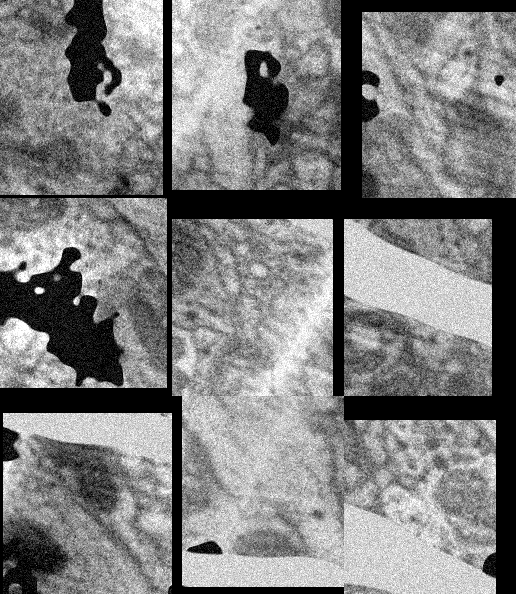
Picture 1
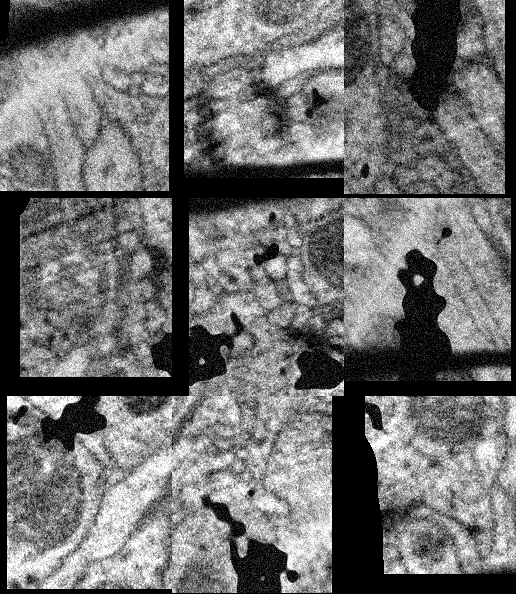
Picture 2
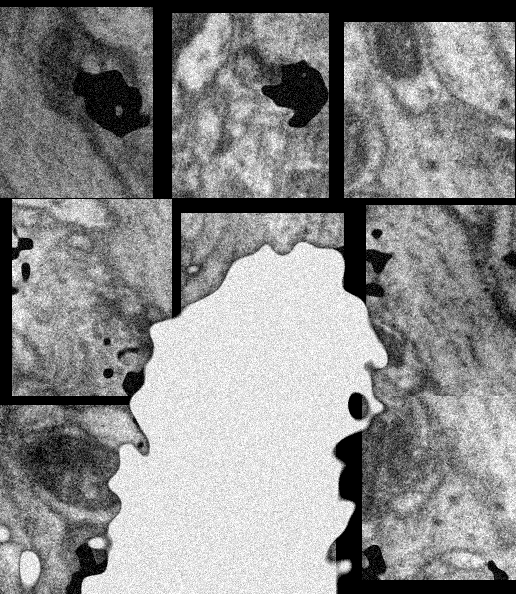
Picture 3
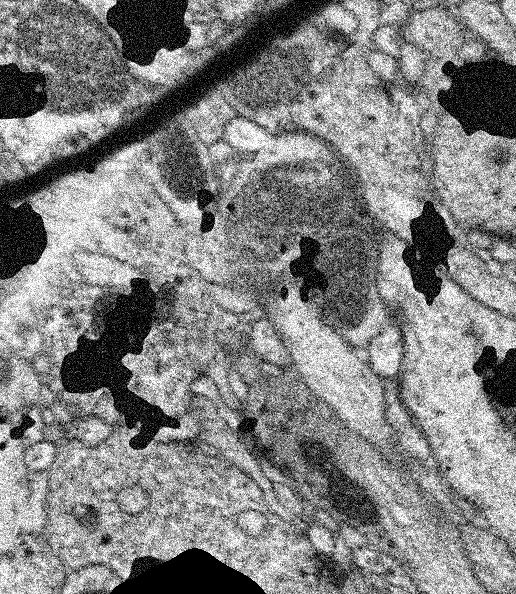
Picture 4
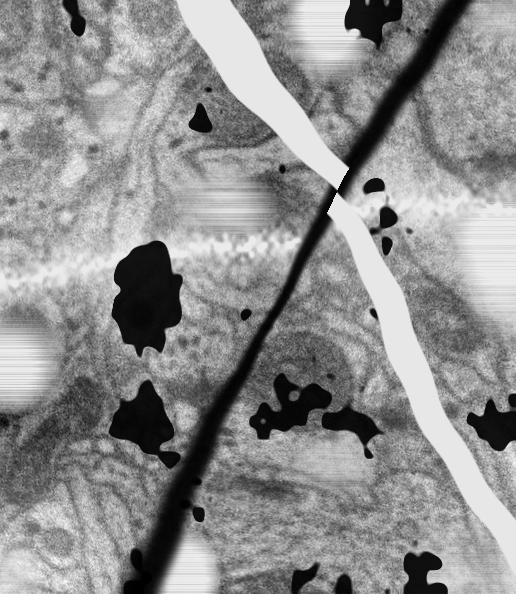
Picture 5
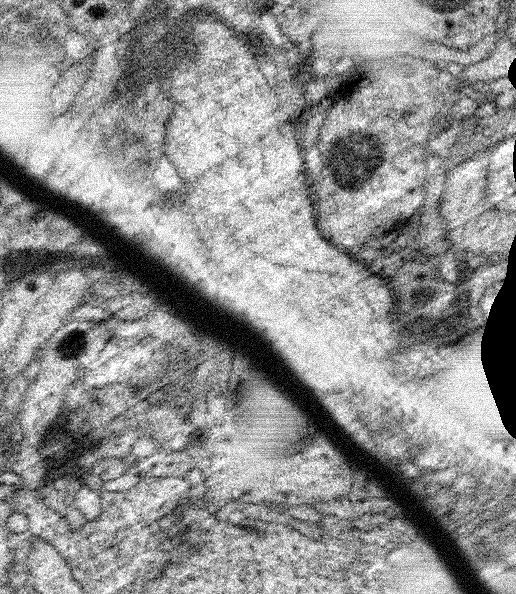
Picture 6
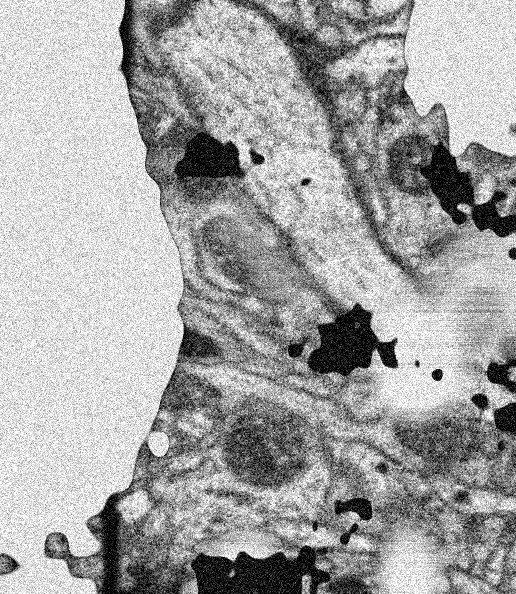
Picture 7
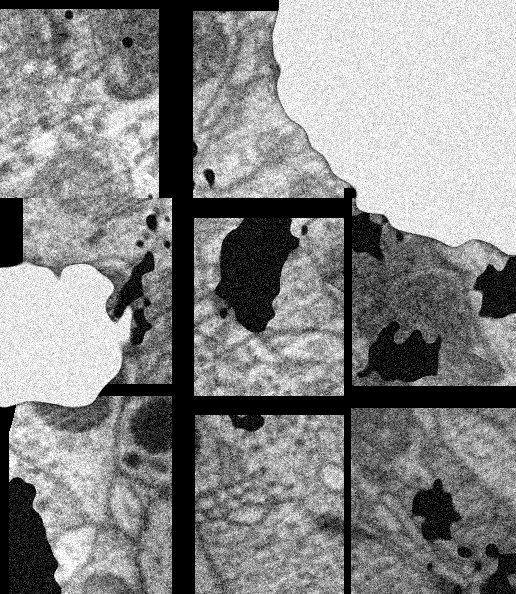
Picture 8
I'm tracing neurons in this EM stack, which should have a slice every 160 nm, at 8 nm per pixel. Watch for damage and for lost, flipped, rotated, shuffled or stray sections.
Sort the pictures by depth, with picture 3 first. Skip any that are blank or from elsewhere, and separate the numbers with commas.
3, 7, 6, 5, 2, 8, 4, 1

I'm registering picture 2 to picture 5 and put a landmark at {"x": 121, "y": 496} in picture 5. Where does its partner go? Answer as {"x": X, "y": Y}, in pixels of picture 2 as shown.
{"x": 98, "y": 113}

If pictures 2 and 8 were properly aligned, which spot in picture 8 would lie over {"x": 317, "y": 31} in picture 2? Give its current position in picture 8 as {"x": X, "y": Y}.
{"x": 289, "y": 159}

